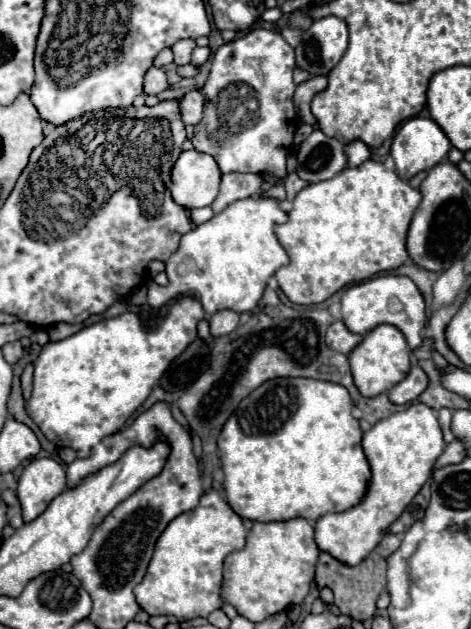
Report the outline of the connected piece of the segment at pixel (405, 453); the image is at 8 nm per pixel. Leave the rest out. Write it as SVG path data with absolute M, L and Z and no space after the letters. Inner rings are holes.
M417 402L379 420L363 436L363 450L373 472L365 498L345 512L331 512L315 522L315 540L319 550L337 556L337 560L347 566L359 564L381 542L389 524L401 516L405 506L429 478L435 460L445 450L445 440L435 410Z

